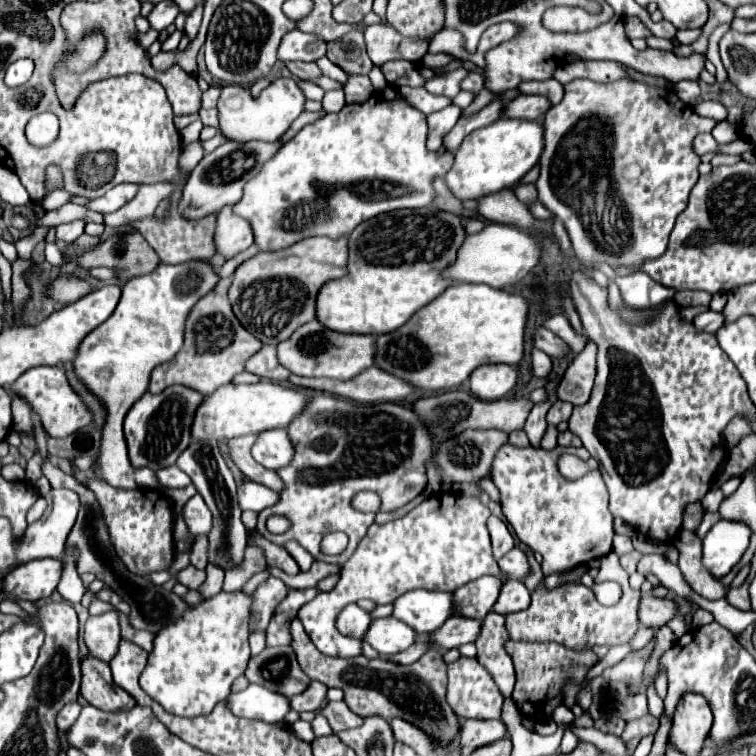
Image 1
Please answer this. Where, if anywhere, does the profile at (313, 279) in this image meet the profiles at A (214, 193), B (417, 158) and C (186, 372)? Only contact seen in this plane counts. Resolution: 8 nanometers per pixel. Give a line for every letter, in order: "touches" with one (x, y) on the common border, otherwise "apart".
A: apart
B: touches (305, 239)
C: touches (238, 318)

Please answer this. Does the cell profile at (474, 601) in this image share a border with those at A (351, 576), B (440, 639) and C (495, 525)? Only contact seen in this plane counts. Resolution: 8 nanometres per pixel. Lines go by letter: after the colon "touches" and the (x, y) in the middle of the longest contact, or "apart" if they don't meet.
A: touches (479, 577)
B: touches (468, 617)
C: apart

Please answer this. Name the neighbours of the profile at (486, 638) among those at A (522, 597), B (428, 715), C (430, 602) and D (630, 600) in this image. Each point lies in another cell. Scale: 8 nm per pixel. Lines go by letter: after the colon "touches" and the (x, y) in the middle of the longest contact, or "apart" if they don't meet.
A: touches (498, 613)
B: apart
C: apart
D: touches (506, 628)

